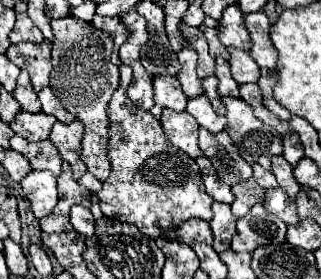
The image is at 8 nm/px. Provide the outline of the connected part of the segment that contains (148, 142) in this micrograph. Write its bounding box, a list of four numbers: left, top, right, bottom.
[98,65,214,239]

